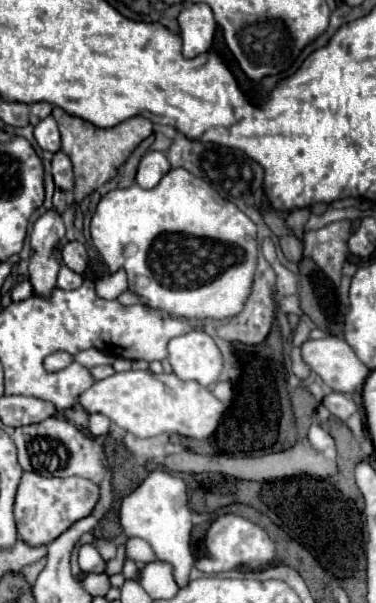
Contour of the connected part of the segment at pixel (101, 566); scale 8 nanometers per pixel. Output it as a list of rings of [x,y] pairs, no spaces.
[[[83,545],[79,549],[79,567],[83,573],[105,573],[105,559],[93,545]]]

